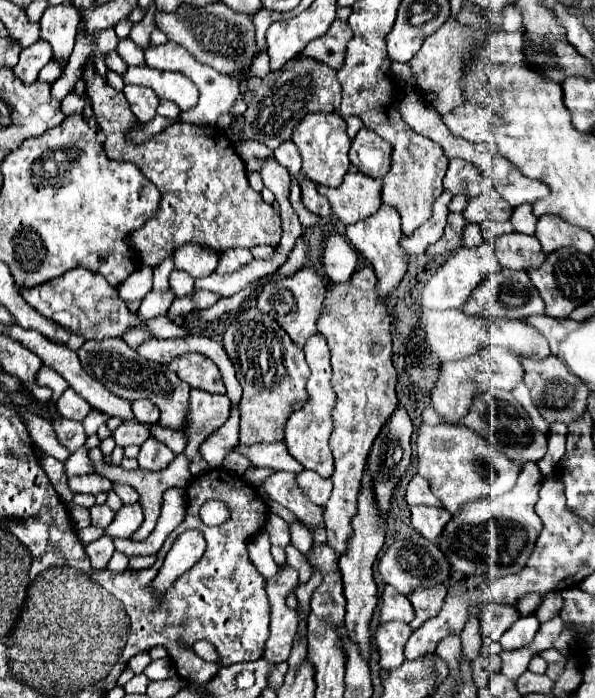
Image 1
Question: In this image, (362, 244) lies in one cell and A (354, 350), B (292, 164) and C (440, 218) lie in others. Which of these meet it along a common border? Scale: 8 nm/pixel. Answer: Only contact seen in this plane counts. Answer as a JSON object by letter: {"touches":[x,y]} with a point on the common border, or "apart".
{"A":{"touches":[376,281]},"B":"apart","C":{"touches":[401,247]}}

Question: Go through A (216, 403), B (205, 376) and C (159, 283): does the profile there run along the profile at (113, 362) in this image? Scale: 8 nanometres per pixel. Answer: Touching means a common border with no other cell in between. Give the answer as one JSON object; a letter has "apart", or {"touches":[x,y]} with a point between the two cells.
{"A":{"touches":[186,410]},"B":{"touches":[178,376]},"C":"apart"}

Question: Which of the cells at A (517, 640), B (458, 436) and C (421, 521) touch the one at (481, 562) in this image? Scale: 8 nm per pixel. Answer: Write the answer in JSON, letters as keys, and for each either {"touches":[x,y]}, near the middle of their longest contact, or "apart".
{"A":"apart","B":{"touches":[485,497]},"C":{"touches":[443,527]}}

